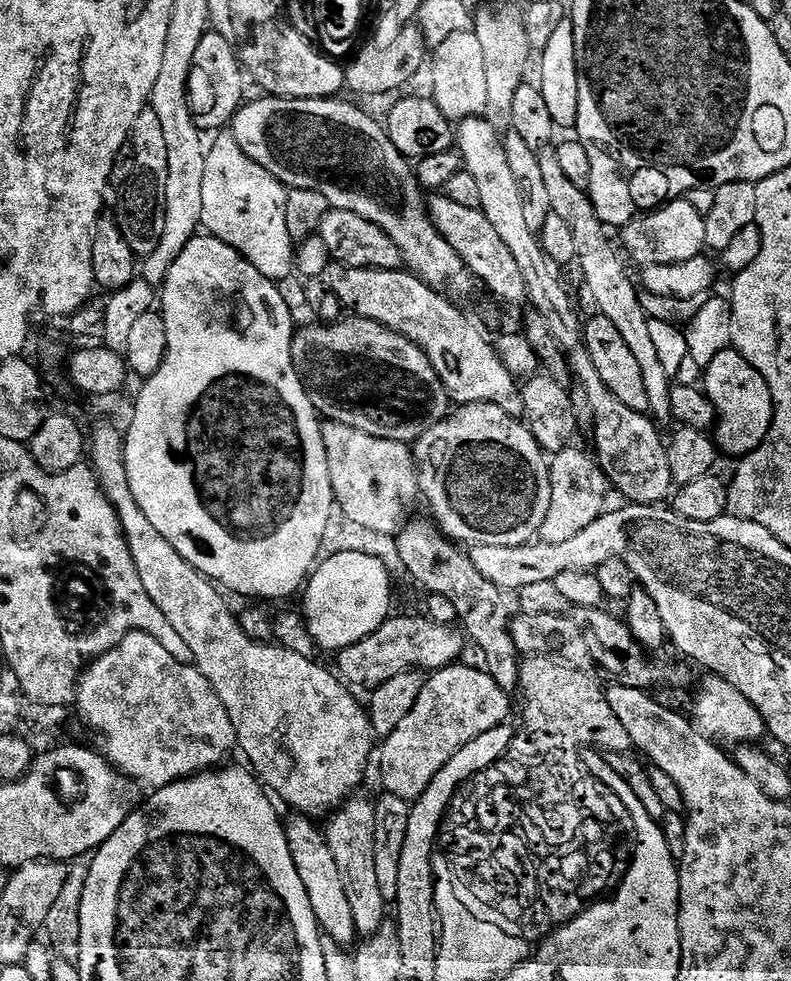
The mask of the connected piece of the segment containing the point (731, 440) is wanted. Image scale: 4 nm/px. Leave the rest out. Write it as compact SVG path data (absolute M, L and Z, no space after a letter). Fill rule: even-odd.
M729 346L703 369L702 387L716 411L714 439L717 449L735 458L750 455L764 441L772 425L772 399L766 378Z

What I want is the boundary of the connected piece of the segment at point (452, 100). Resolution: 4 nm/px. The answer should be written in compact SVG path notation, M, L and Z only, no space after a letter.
M475 31L462 32L460 34L450 34L450 38L446 38L446 42L435 45L434 51L430 56L430 66L432 62L432 92L430 91L431 99L436 101L438 110L442 110L442 114L446 114L446 118L453 122L459 122L468 116L483 116L486 110L486 61L482 59L482 45L478 43Z

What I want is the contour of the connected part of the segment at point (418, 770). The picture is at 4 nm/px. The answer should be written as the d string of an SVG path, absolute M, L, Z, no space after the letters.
M457 662L433 671L425 679L422 694L418 694L418 702L414 702L414 710L410 710L410 714L398 722L398 730L394 730L394 734L383 737L384 749L378 752L380 776L384 779L383 791L414 802L428 789L438 770L442 770L442 766L446 766L446 762L450 762L450 758L454 758L454 754L458 754L466 742L474 742L478 734L486 734L486 730L494 730L509 719L507 716L512 704L508 700L511 700L509 693L504 692L483 667L468 669L464 662Z

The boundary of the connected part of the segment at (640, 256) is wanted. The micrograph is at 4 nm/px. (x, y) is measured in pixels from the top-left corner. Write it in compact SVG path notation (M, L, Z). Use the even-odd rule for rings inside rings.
M683 198L673 199L663 206L641 214L622 229L624 248L637 260L640 266L645 264L673 264L686 262L705 251L706 226L704 218Z

